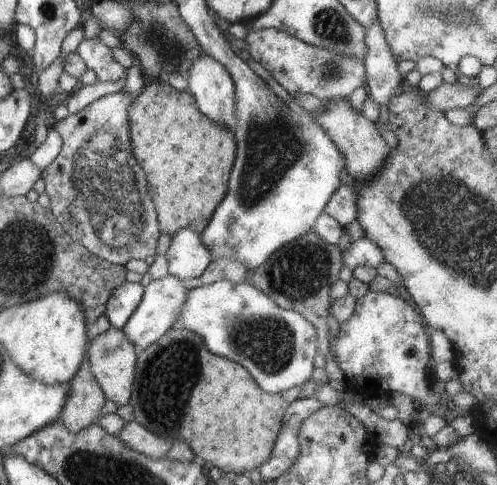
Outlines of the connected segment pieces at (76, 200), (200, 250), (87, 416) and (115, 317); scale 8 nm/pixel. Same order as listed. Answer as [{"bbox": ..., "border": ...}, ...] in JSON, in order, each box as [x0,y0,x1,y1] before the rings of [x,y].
[{"bbox":[41,92,161,265],"border":[[[128,92],[108,94],[76,114],[56,121],[53,128],[62,137],[63,145],[56,159],[41,174],[45,192],[50,198],[48,208],[68,236],[91,253],[115,265],[125,265],[132,258],[146,260],[150,256],[156,256],[157,240],[161,235],[146,175],[132,154],[128,120],[132,100],[134,98]]]},{"bbox":[166,228,212,279],"border":[[[190,228],[179,230],[166,252],[168,272],[181,279],[200,277],[212,261],[210,250],[202,244],[202,235]]]},{"bbox":[61,350,107,432],"border":[[[86,350],[86,358],[82,366],[74,374],[74,378],[66,384],[70,386],[70,398],[66,400],[61,420],[70,432],[82,432],[82,428],[96,424],[96,420],[102,416],[100,414],[102,406],[107,401],[91,373],[88,350]]]},{"bbox":[104,283,145,330],"border":[[[141,283],[118,285],[113,291],[110,300],[106,303],[104,314],[110,321],[112,328],[122,330],[138,304],[140,304],[145,288]]]}]

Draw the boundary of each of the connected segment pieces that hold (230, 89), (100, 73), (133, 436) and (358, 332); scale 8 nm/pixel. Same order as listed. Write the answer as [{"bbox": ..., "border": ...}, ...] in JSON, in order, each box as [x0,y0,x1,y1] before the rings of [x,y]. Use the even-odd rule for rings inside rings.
[{"bbox":[187,55,236,126],"border":[[[208,55],[198,56],[188,70],[187,92],[194,96],[196,106],[214,122],[224,122],[226,126],[234,124],[236,106],[236,88],[230,73],[218,60]],[[230,122],[230,124],[228,124]]]},{"bbox":[76,37,128,82],"border":[[[94,37],[90,40],[83,39],[76,52],[82,57],[88,69],[92,69],[100,82],[115,82],[126,78],[128,69],[114,60],[112,49],[106,44],[99,43]]]},{"bbox":[116,421,173,459],"border":[[[136,421],[126,422],[124,428],[120,430],[120,434],[116,434],[116,436],[122,440],[122,444],[126,444],[126,448],[132,448],[138,454],[144,454],[144,456],[154,457],[155,459],[166,457],[170,446],[173,444],[170,440],[160,438],[154,432],[146,430]]]},{"bbox":[328,290,475,424],"border":[[[368,290],[362,298],[356,299],[356,306],[352,316],[344,322],[340,322],[338,336],[332,337],[328,332],[328,344],[330,344],[330,353],[338,364],[338,367],[346,378],[346,384],[354,392],[358,392],[363,396],[378,396],[387,400],[390,398],[391,393],[398,392],[410,396],[415,400],[418,408],[426,408],[430,415],[439,416],[446,424],[450,424],[452,420],[460,418],[460,416],[471,416],[475,421],[475,410],[473,412],[460,412],[452,397],[446,392],[436,394],[434,389],[434,381],[431,375],[426,370],[428,364],[432,363],[430,346],[430,330],[427,328],[422,316],[410,304],[406,303],[402,297],[394,296],[393,294],[386,294],[381,292],[374,292]],[[440,406],[444,406],[447,410],[446,415],[439,413]]]}]

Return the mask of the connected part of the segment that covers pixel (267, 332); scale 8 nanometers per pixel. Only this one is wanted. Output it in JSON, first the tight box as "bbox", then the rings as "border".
{"bbox":[176,280,319,393],"border":[[[221,280],[190,290],[176,326],[202,336],[212,354],[230,358],[248,368],[258,388],[267,393],[279,393],[304,384],[316,369],[314,356],[319,351],[314,325],[300,312],[280,308],[246,281]]]}

